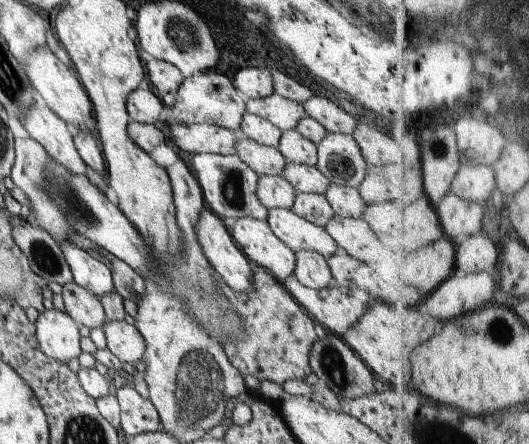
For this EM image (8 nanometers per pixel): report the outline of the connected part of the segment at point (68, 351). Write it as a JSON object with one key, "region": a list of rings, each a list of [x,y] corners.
{"region":[[[57,308],[45,309],[36,321],[38,346],[60,363],[68,363],[81,354],[81,335],[78,322],[67,312]]]}

